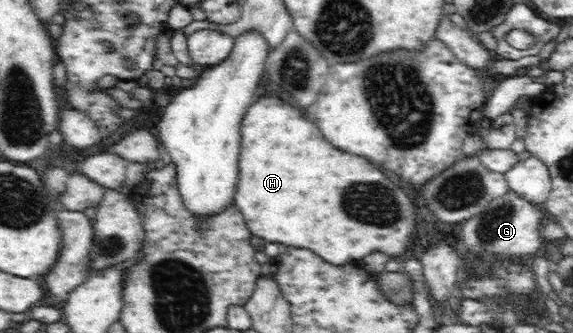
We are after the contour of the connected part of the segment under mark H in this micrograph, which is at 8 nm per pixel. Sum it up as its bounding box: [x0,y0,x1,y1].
[234,95,414,265]

